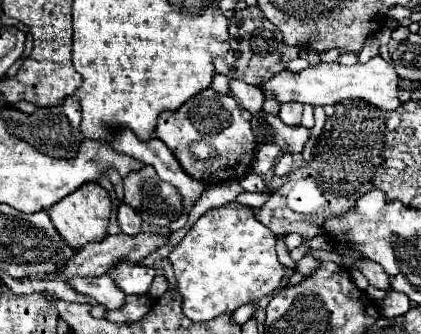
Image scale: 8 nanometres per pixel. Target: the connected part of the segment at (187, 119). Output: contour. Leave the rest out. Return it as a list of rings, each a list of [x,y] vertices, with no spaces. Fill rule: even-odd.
[[[206,88],[200,94],[192,96],[178,110],[162,112],[158,116],[158,126],[154,130],[154,136],[160,138],[166,146],[170,146],[170,150],[174,152],[174,156],[178,158],[178,162],[190,176],[212,184],[212,182],[222,182],[228,178],[230,180],[242,178],[242,174],[252,166],[254,150],[258,144],[252,134],[250,120],[252,120],[252,114],[240,108],[238,102],[230,94],[218,96],[212,88]],[[190,142],[206,142],[214,146],[216,156],[210,158],[210,162],[194,160],[190,154]]]

